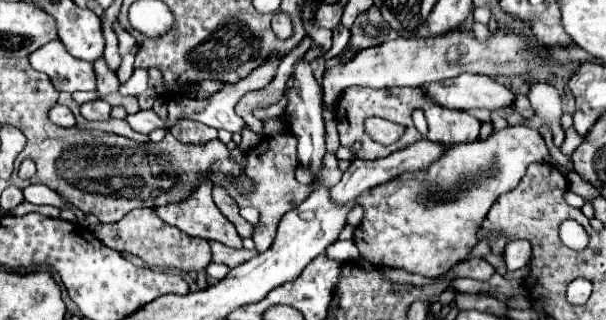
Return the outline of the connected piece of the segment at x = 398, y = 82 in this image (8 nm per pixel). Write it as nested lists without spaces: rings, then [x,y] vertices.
[[[458,31],[458,35],[440,35],[438,39],[394,39],[382,45],[374,45],[368,49],[360,49],[348,63],[344,65],[334,65],[332,69],[324,71],[322,75],[322,91],[326,93],[326,107],[330,111],[334,111],[340,95],[344,93],[344,89],[348,87],[422,87],[426,83],[432,81],[442,81],[442,79],[450,79],[454,75],[460,73],[484,73],[484,75],[522,75],[524,73],[524,61],[530,57],[530,53],[526,53],[528,43],[522,41],[518,35],[514,33],[502,33],[496,31],[490,35],[490,39],[486,43],[480,43],[472,33],[464,33]]]

